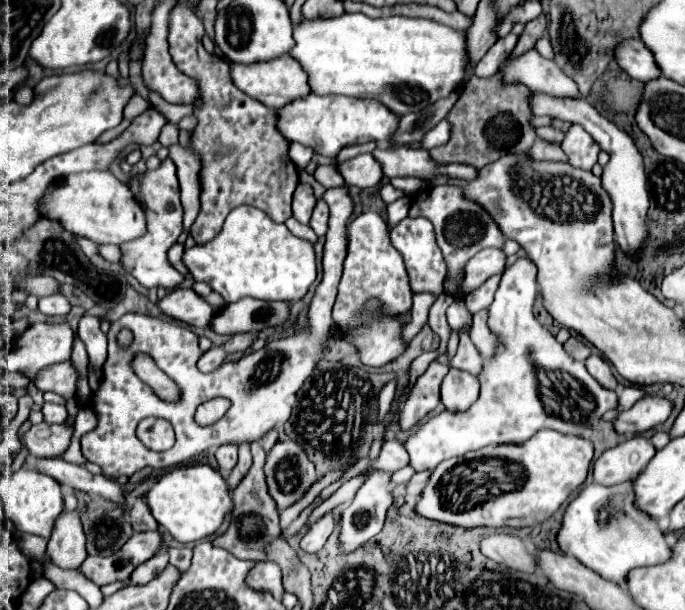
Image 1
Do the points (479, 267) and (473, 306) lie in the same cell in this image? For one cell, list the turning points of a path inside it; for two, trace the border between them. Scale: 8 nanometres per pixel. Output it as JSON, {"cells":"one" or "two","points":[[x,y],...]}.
{"cells":"two","points":[[462,296],[468,295],[470,292],[472,292],[472,290],[479,288],[488,278],[490,278],[490,276],[496,274],[501,275]]}

